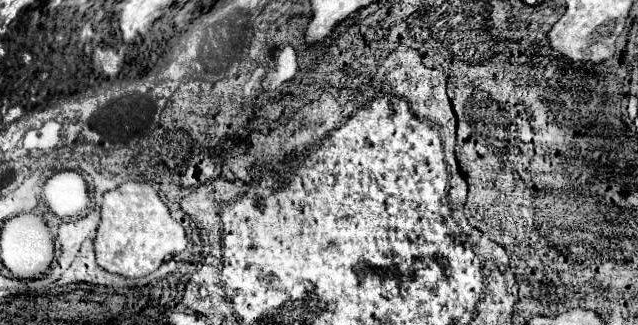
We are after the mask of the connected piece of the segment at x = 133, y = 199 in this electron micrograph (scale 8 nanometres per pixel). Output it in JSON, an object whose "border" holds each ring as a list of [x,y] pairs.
{"border":[[[127,181],[103,195],[101,221],[95,237],[95,255],[97,263],[109,273],[125,277],[149,275],[165,261],[165,257],[181,253],[185,245],[185,229],[169,215],[167,205],[151,185]]]}

